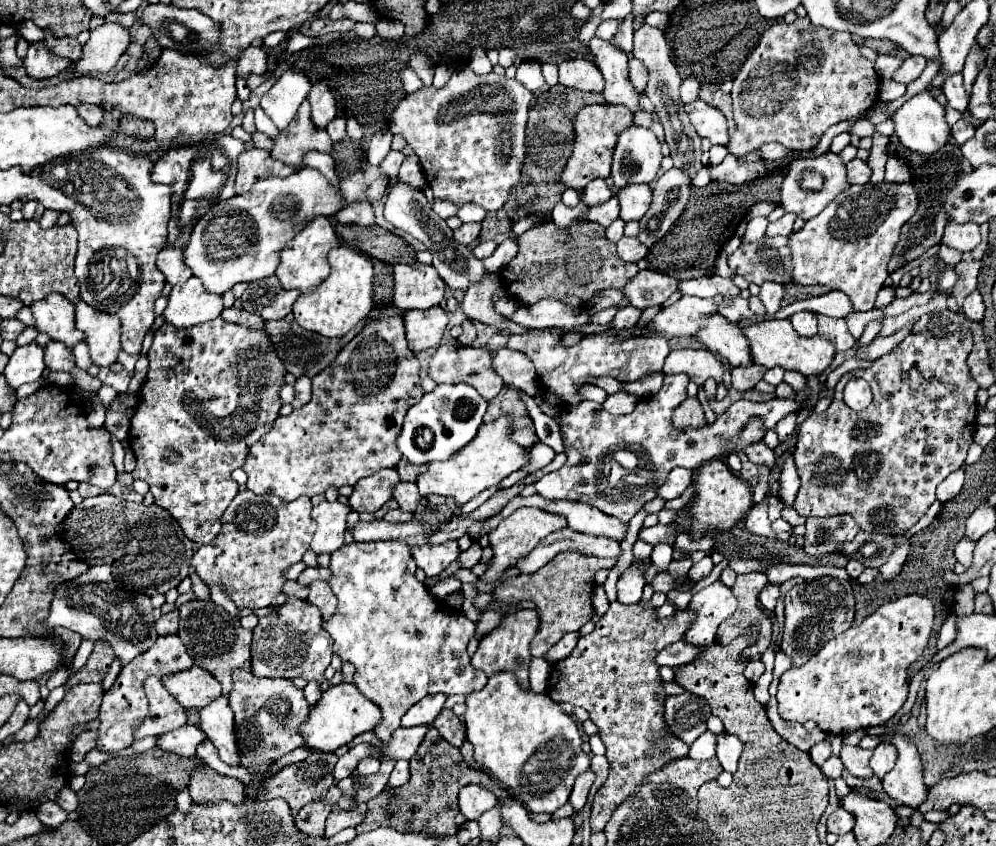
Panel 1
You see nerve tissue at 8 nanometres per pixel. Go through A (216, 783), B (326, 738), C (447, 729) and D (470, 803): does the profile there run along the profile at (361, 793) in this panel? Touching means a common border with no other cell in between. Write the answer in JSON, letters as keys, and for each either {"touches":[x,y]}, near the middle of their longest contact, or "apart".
{"A":"apart","B":"apart","C":"apart","D":"apart"}

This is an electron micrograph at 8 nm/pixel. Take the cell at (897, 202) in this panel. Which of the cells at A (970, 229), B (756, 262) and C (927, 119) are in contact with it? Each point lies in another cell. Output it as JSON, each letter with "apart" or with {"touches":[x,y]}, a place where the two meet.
{"A":"apart","B":{"touches":[790,258]},"C":"apart"}

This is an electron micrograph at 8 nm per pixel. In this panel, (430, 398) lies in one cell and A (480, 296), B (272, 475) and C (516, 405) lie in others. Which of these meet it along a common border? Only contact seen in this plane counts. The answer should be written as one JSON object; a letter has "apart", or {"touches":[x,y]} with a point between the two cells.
{"A":"apart","B":{"touches":[402,424]},"C":{"touches":[485,411]}}

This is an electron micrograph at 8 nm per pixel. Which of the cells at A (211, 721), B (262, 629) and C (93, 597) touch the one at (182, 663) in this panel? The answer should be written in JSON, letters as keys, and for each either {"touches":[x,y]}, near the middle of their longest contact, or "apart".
{"A":"apart","B":"apart","C":{"touches":[143,652]}}

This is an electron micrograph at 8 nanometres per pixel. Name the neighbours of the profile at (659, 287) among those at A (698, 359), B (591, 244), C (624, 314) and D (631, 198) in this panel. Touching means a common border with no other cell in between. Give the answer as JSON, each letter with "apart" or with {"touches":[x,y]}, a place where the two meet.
{"A":"apart","B":{"touches":[629,281]},"C":{"touches":[635,307]},"D":"apart"}

